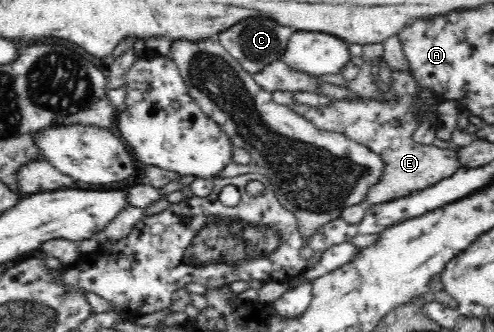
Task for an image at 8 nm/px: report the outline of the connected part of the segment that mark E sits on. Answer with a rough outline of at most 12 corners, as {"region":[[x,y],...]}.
{"region":[[391,70],[394,100],[291,109],[384,159],[366,206],[406,198],[461,166],[452,147],[412,134],[424,111],[412,73]]}

